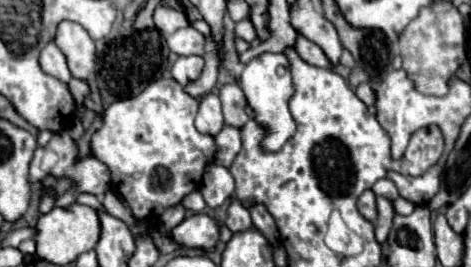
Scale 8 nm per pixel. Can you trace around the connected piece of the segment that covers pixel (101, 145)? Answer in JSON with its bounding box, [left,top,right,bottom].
[91,78,215,222]

